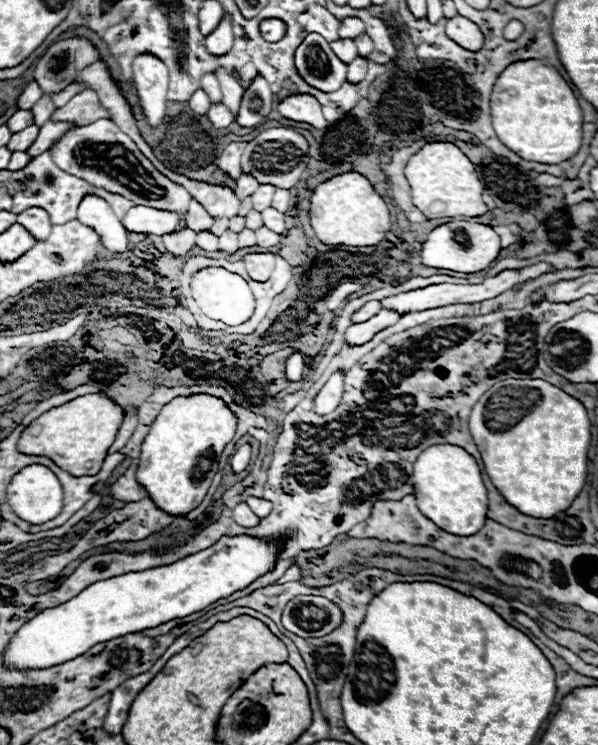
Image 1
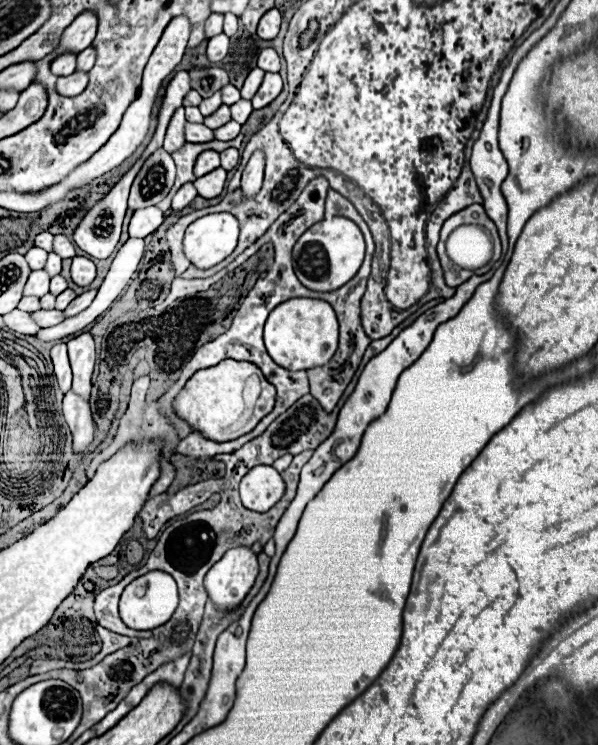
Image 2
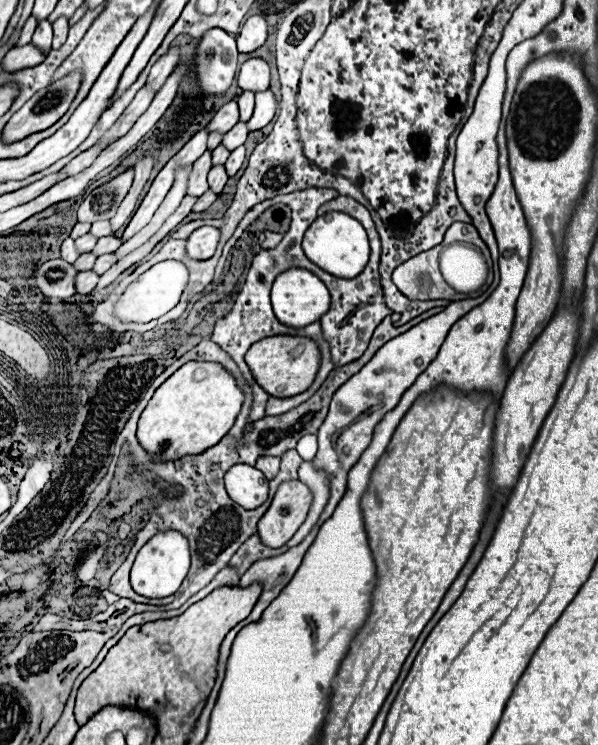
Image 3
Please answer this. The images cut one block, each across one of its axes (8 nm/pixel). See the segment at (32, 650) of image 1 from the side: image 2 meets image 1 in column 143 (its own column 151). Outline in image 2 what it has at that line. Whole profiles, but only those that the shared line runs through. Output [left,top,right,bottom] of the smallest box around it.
[120,570,178,630]

